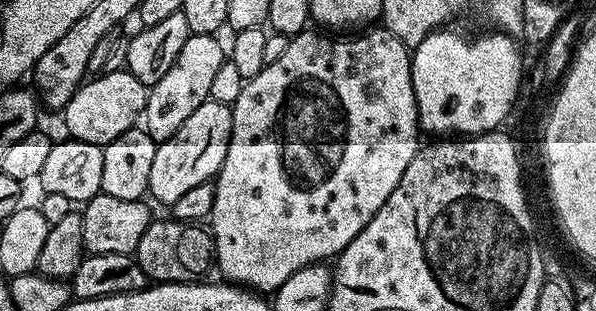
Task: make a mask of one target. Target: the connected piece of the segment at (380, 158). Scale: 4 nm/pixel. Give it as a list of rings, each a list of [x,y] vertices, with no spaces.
[[[373,27],[363,34],[356,34],[353,40],[335,40],[335,35],[325,34],[323,31],[305,30],[289,39],[286,50],[282,50],[282,58],[264,65],[256,77],[245,83],[242,94],[238,94],[232,109],[232,137],[226,150],[224,165],[215,177],[216,193],[214,206],[210,217],[210,235],[214,241],[214,264],[225,281],[260,294],[272,294],[276,289],[298,270],[311,264],[331,261],[339,257],[341,252],[362,234],[362,230],[382,210],[386,198],[394,194],[402,174],[406,174],[406,166],[414,158],[414,154],[421,147],[422,129],[418,122],[418,106],[414,98],[412,85],[412,58],[409,45],[402,43],[387,28]]]

